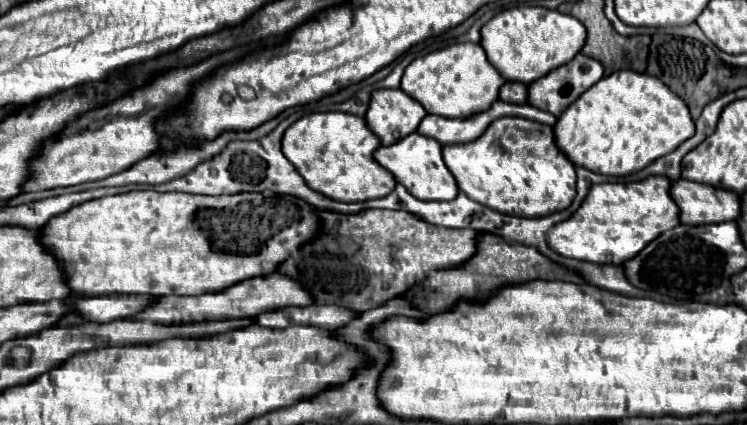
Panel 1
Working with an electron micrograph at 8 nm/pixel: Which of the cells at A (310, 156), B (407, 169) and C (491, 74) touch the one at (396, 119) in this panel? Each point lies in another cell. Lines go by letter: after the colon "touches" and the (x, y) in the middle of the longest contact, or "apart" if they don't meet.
A: touches (372, 131)
B: touches (399, 139)
C: touches (414, 99)

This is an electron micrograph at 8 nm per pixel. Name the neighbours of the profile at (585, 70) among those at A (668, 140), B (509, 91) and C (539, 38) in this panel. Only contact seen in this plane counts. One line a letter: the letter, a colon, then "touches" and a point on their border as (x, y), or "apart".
A: touches (584, 91)
B: touches (527, 93)
C: touches (553, 69)

